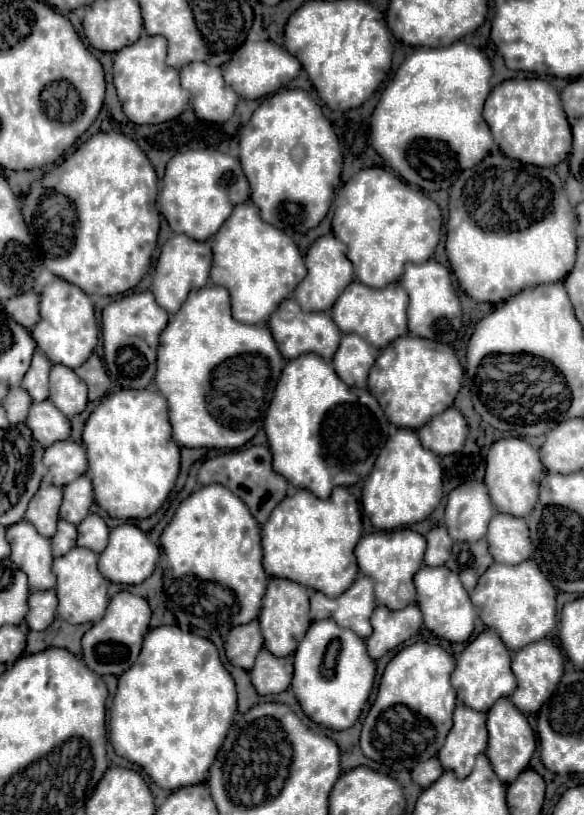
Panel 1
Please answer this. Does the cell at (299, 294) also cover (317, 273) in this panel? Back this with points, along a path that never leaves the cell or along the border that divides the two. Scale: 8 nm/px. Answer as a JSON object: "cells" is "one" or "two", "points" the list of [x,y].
{"cells":"one","points":[[312,287]]}

